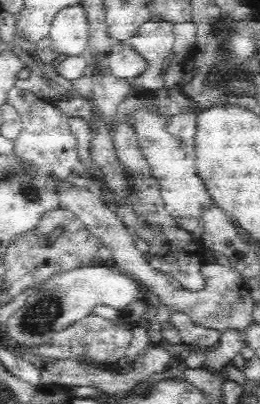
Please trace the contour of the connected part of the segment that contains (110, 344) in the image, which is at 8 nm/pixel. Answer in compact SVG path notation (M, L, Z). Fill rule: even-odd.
M121 309L121 317L117 319L104 319L95 315L83 316L83 319L56 333L49 344L39 346L33 357L40 363L63 359L75 359L80 362L81 357L88 357L94 363L114 363L121 359L131 346L135 324L129 319L126 309Z

